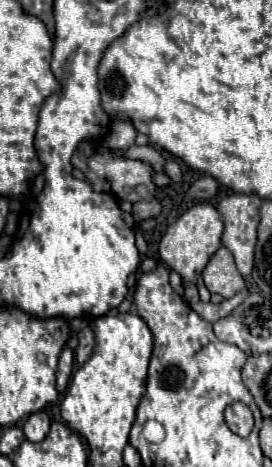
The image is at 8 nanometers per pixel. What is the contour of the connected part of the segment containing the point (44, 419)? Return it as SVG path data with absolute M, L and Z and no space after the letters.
M33 413L27 421L25 421L25 425L23 425L23 433L25 433L25 437L29 439L29 441L33 441L33 443L39 443L39 441L43 441L45 437L47 437L47 433L49 433L49 417L47 417L47 413Z

